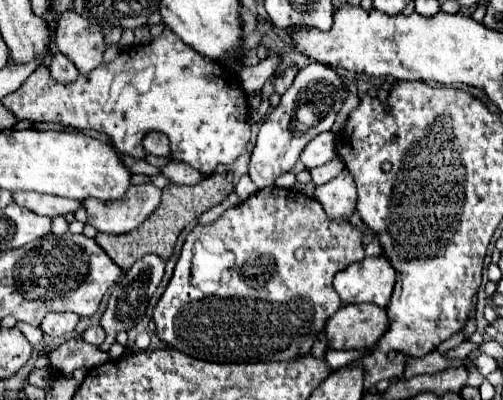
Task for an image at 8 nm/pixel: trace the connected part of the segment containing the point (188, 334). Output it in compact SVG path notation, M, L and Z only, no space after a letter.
M264 188L264 190L258 190L256 194L252 194L248 200L244 200L242 204L234 206L234 208L228 208L220 218L218 222L214 222L210 228L210 232L218 234L220 240L226 244L226 248L234 254L234 262L236 266L230 268L222 278L220 278L220 284L218 284L218 290L214 294L204 294L200 288L192 286L192 246L194 242L198 240L198 228L194 232L188 234L186 242L184 242L184 248L182 248L182 254L176 262L176 268L174 268L174 274L162 294L162 298L158 300L156 308L154 308L154 314L152 314L152 320L156 324L156 336L160 340L164 340L168 346L188 354L188 356L194 356L194 358L200 358L200 360L208 360L208 362L220 362L220 364L230 364L230 362L278 362L278 360L294 360L294 358L300 358L300 356L306 356L316 340L316 336L324 330L324 324L326 320L342 306L340 302L340 296L336 294L336 290L332 288L332 278L338 270L344 270L348 264L352 262L358 262L362 260L366 254L364 254L364 248L362 248L362 232L346 218L330 218L324 208L320 208L318 200L314 198L306 198L306 196L300 196L298 192L294 190L288 190L288 188Z

